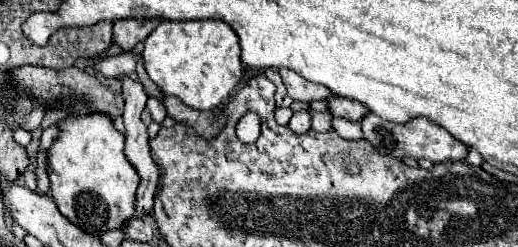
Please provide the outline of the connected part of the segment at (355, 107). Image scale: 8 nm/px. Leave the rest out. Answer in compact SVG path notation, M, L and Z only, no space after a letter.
M330 97L328 101L330 105L330 113L336 117L344 117L348 121L362 121L362 117L366 117L368 109L352 99L344 99L344 97Z

